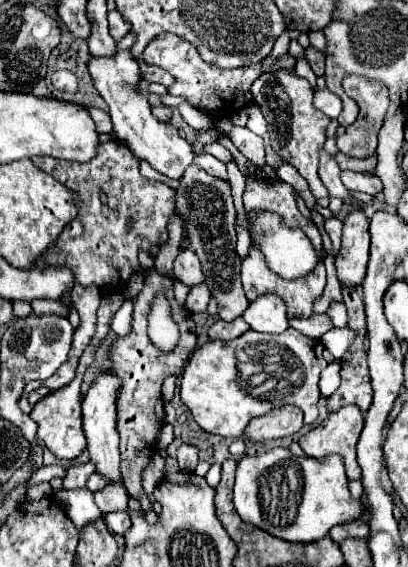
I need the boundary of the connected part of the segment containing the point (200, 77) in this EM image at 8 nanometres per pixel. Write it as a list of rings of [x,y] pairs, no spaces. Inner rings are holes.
[[[159,34],[155,36],[143,50],[143,60],[147,64],[159,66],[163,70],[167,70],[177,82],[169,88],[169,94],[173,96],[185,96],[195,108],[211,114],[213,118],[221,118],[227,114],[233,114],[237,110],[241,110],[247,102],[253,100],[251,96],[251,84],[253,80],[257,80],[259,74],[263,74],[265,70],[261,68],[261,64],[251,64],[247,68],[235,68],[235,70],[223,70],[211,64],[205,64],[197,52],[197,48],[193,48],[191,42],[177,38],[177,34]]]

